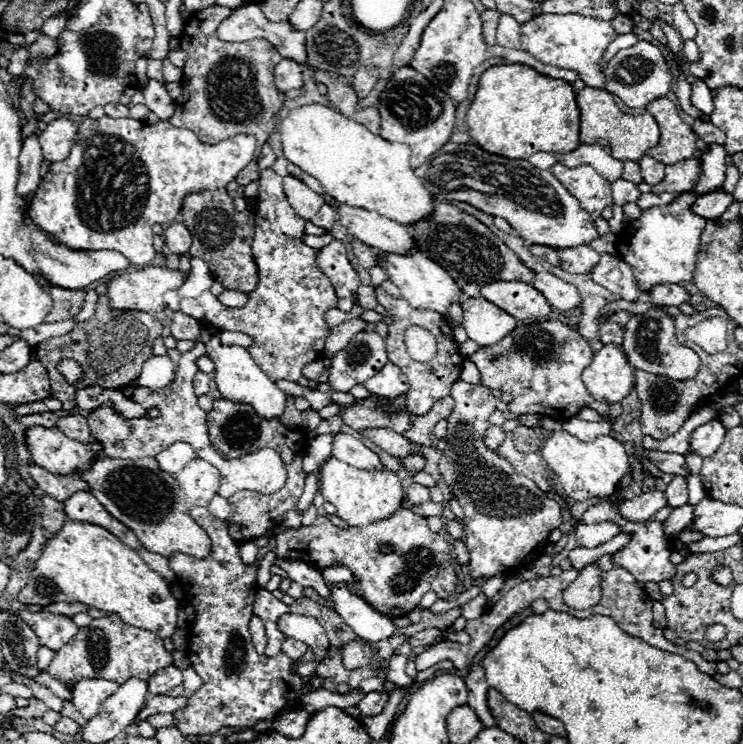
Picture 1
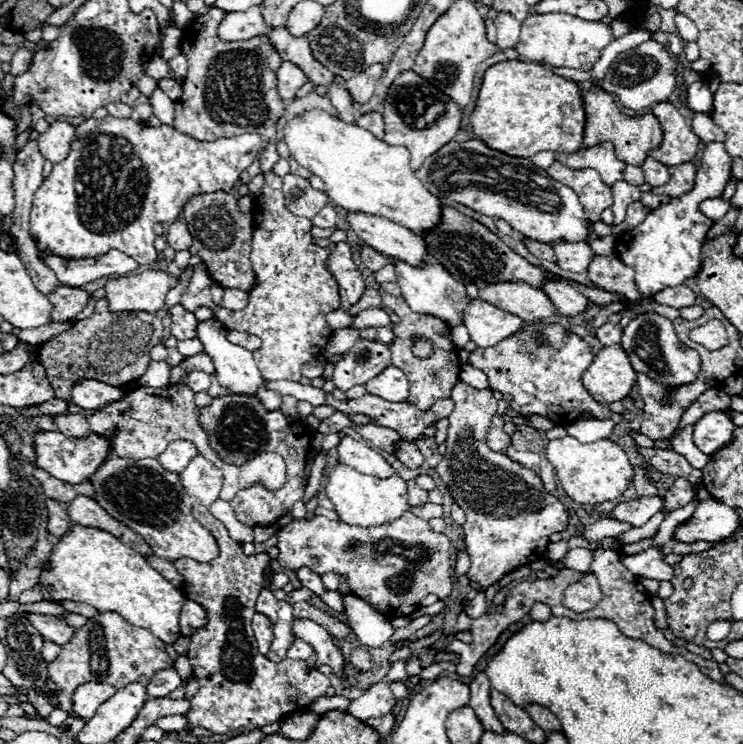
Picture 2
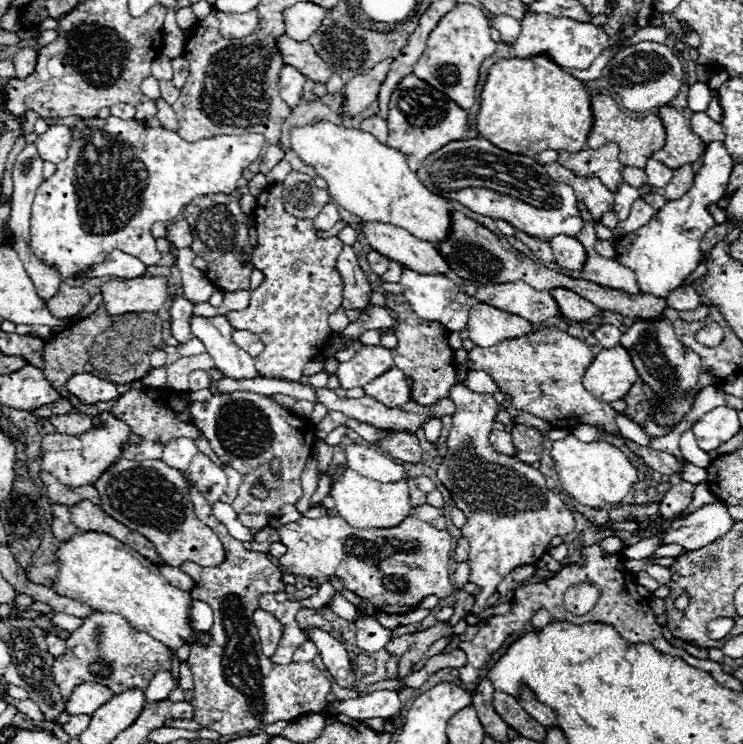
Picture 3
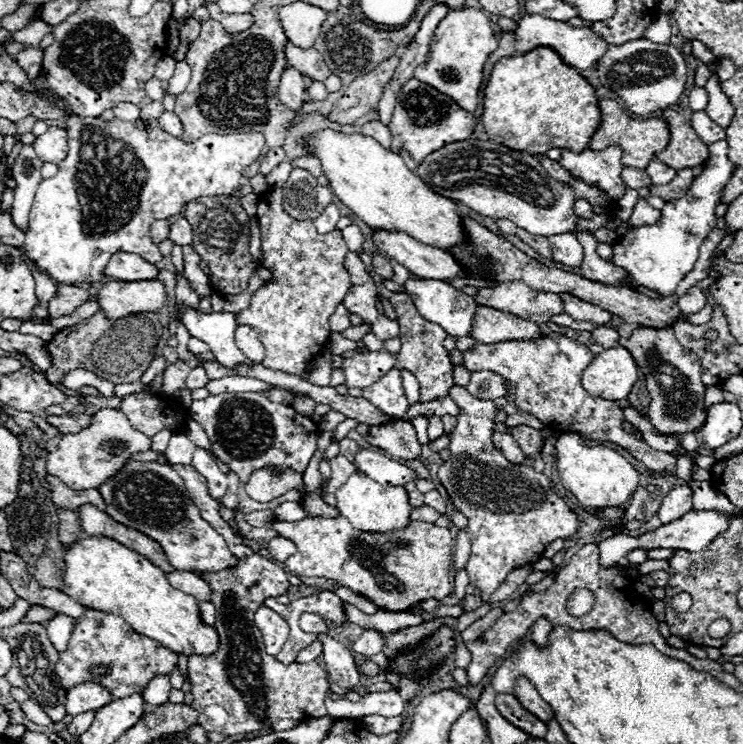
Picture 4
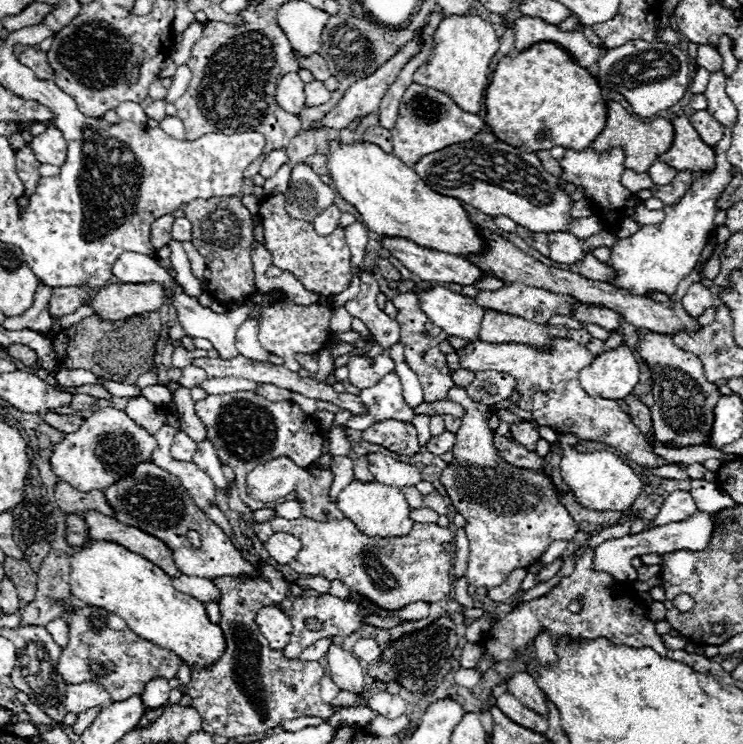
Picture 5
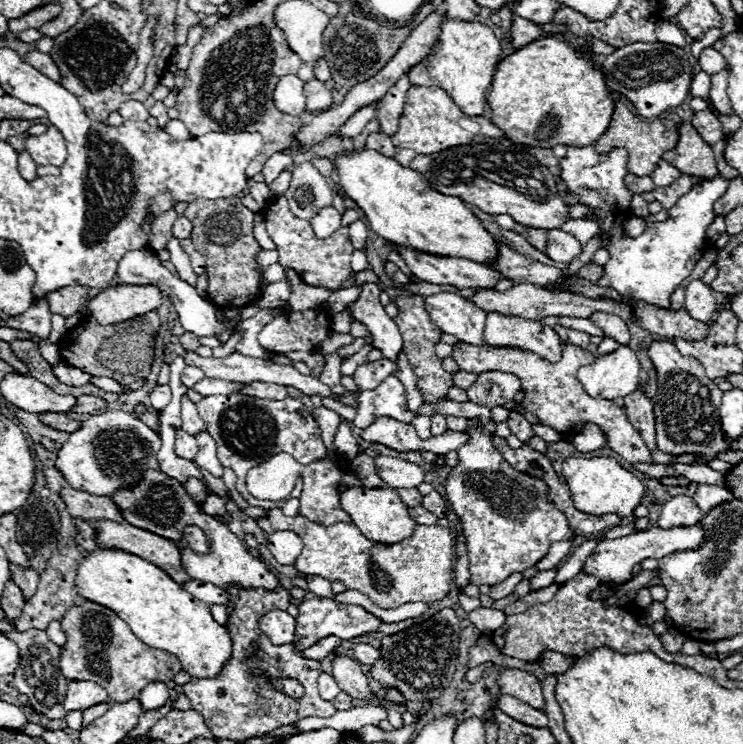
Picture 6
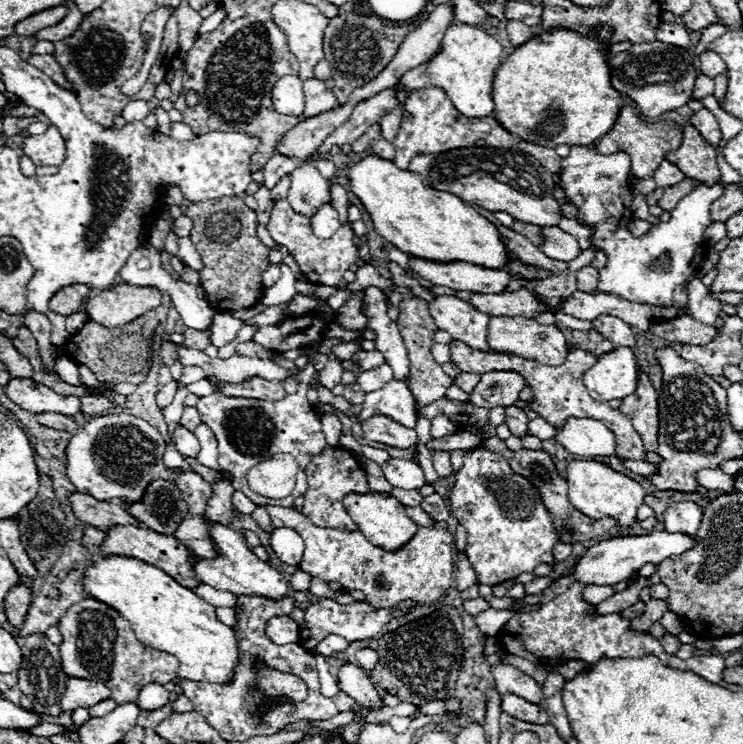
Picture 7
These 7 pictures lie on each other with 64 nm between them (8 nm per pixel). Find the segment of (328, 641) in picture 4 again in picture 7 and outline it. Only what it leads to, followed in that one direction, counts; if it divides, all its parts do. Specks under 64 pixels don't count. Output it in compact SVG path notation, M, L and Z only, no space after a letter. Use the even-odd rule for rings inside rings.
M346 664L340 668L338 674L338 688L342 692L346 692L348 696L352 696L358 704L364 704L366 708L382 708L384 702L380 698L380 694L374 688L374 682L370 680L368 672L364 672L362 668L354 666L354 664Z

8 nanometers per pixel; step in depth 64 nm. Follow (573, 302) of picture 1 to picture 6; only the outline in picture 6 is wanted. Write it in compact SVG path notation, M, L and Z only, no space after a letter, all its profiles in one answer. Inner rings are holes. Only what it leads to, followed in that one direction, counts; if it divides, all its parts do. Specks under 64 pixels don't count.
M596 312L592 316L592 322L598 324L598 328L602 328L606 338L614 338L618 344L628 346L630 344L630 332L628 332L628 324L618 318L616 314L604 314L604 312Z

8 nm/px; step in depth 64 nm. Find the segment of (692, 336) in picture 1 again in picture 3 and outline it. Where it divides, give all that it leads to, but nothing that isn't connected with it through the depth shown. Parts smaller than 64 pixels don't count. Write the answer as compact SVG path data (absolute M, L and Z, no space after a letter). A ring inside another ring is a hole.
M708 324L706 328L698 330L698 334L696 334L696 340L702 342L704 346L718 346L722 342L722 338L724 338L724 332L722 332L720 324Z

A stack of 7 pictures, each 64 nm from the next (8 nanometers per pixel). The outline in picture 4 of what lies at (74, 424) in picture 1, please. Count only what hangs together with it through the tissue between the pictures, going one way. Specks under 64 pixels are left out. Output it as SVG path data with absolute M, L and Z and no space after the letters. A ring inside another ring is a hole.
M66 414L66 416L46 416L46 422L58 428L62 434L76 434L90 424L90 416L86 414Z

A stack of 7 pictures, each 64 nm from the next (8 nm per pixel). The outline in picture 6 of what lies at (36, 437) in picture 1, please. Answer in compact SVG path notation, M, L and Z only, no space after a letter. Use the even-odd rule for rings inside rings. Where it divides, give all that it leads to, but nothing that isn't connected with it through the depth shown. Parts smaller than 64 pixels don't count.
M104 410L90 416L86 422L82 422L80 430L70 434L66 444L58 450L56 468L72 488L112 498L118 488L130 488L138 484L146 468L160 470L156 460L160 446L162 442L158 432L142 424L142 420L134 418L128 412Z

